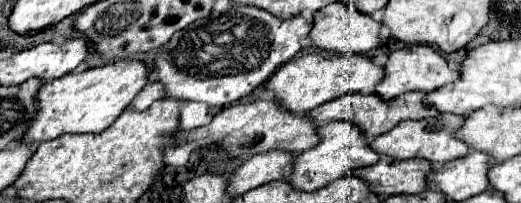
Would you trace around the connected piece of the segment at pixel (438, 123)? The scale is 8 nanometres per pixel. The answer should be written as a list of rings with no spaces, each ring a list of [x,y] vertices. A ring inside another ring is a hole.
[[[439,112],[433,118],[423,118],[423,120],[405,120],[401,124],[397,124],[393,130],[377,136],[371,146],[375,146],[377,152],[393,156],[397,160],[405,160],[405,158],[425,158],[431,164],[445,164],[453,158],[461,158],[465,154],[469,154],[473,148],[463,142],[461,138],[457,138],[457,130],[463,126],[465,116],[459,114],[445,114]]]

